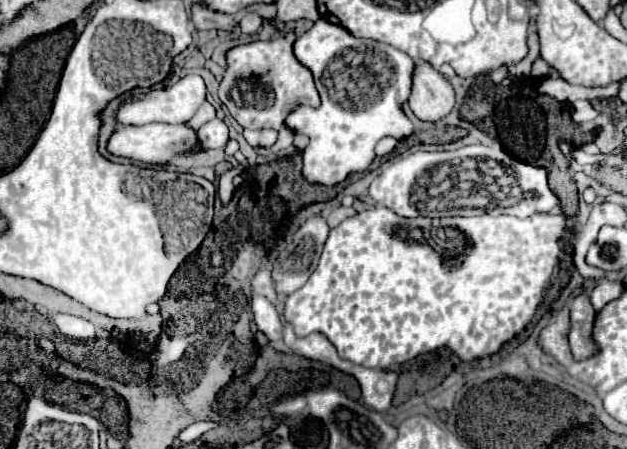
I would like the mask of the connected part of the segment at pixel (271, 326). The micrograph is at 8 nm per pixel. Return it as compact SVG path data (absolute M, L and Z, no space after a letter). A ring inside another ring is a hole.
M258 294L250 296L250 308L254 314L254 322L260 332L266 334L268 340L280 340L282 338L282 318L274 304Z

